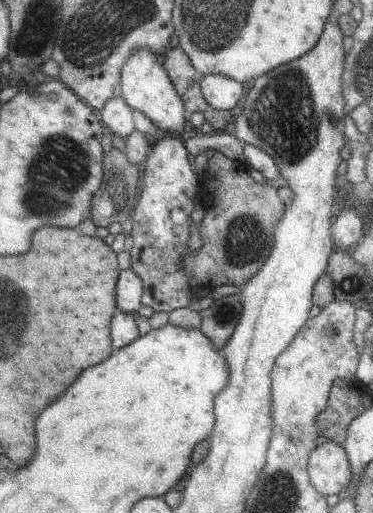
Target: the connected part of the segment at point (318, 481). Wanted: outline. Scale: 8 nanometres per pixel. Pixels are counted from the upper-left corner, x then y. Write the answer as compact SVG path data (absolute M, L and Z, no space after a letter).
M333 441L319 444L311 454L311 478L315 488L326 497L348 490L352 482L349 455L345 447Z

